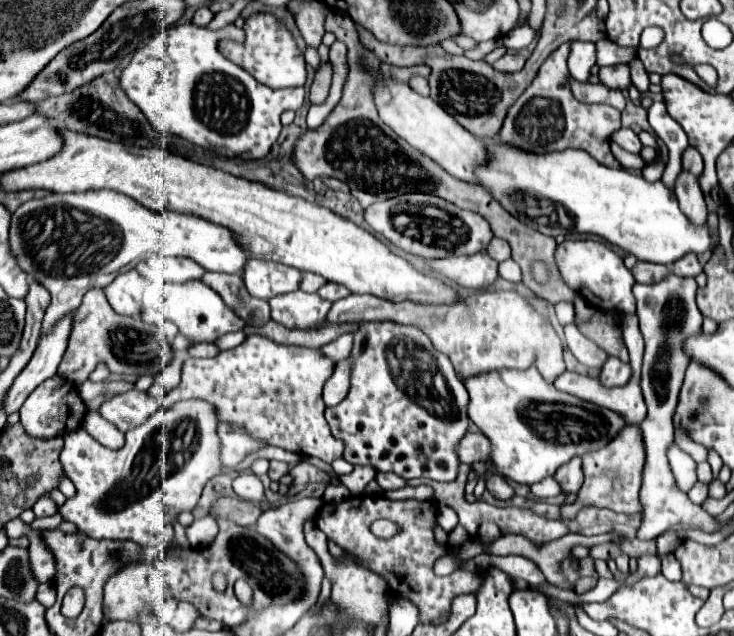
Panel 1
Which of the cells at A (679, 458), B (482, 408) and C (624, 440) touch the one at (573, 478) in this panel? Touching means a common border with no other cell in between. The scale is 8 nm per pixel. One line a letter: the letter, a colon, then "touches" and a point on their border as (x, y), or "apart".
A: apart
B: touches (566, 462)
C: touches (583, 475)

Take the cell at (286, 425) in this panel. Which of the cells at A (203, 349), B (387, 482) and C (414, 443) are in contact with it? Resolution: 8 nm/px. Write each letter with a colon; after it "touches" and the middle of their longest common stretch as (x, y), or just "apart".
A: touches (205, 357)
B: apart
C: touches (331, 432)

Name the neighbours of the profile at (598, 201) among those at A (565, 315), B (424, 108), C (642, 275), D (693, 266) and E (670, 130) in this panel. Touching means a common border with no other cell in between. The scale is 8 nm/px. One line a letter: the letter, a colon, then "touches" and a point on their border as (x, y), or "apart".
A: apart
B: touches (484, 164)
C: touches (653, 262)
D: touches (683, 256)
E: touches (666, 184)

